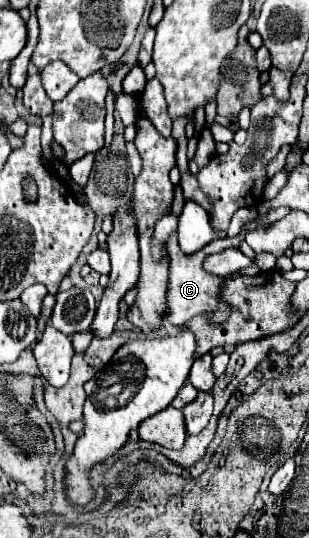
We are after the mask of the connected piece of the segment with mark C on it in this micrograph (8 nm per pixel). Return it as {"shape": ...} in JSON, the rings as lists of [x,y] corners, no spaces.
{"shape":[[[281,206],[272,209],[267,216],[258,217],[255,221],[246,225],[242,232],[234,238],[222,238],[222,240],[214,240],[206,246],[206,250],[200,250],[200,252],[194,252],[194,254],[182,254],[182,250],[178,248],[178,240],[176,240],[176,234],[168,240],[168,264],[170,264],[170,272],[168,272],[168,292],[166,292],[166,312],[164,312],[164,318],[168,322],[172,322],[174,326],[184,326],[190,318],[194,318],[196,314],[202,314],[202,312],[214,312],[214,318],[218,318],[218,322],[222,318],[226,318],[226,312],[220,304],[220,300],[216,298],[218,296],[218,288],[222,286],[222,278],[216,278],[216,276],[210,276],[202,270],[202,260],[208,256],[208,254],[214,254],[214,252],[222,252],[226,248],[234,248],[234,246],[240,246],[244,242],[244,234],[249,230],[255,229],[259,225],[270,225],[290,212],[290,208]]]}

